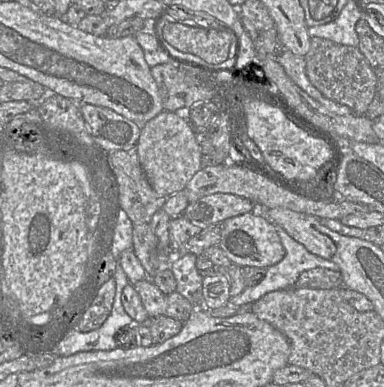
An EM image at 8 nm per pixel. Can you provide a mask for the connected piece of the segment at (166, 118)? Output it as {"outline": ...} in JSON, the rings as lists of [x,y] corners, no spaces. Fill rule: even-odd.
{"outline":[[[162,111],[146,122],[136,143],[139,163],[152,189],[169,197],[181,191],[202,168],[201,148],[194,129],[184,114]]]}

